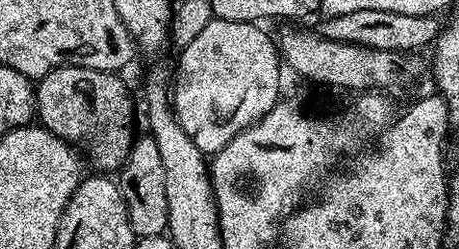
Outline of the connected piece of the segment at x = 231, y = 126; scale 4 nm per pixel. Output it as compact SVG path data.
M233 17L227 20L214 18L180 51L181 59L177 62L177 79L171 82L171 101L173 111L181 127L191 140L195 140L197 147L206 156L219 153L224 146L231 144L231 140L243 128L258 122L264 114L271 112L271 108L279 101L277 93L281 90L281 70L283 63L279 53L279 46L261 31L260 25L251 22L236 22Z

